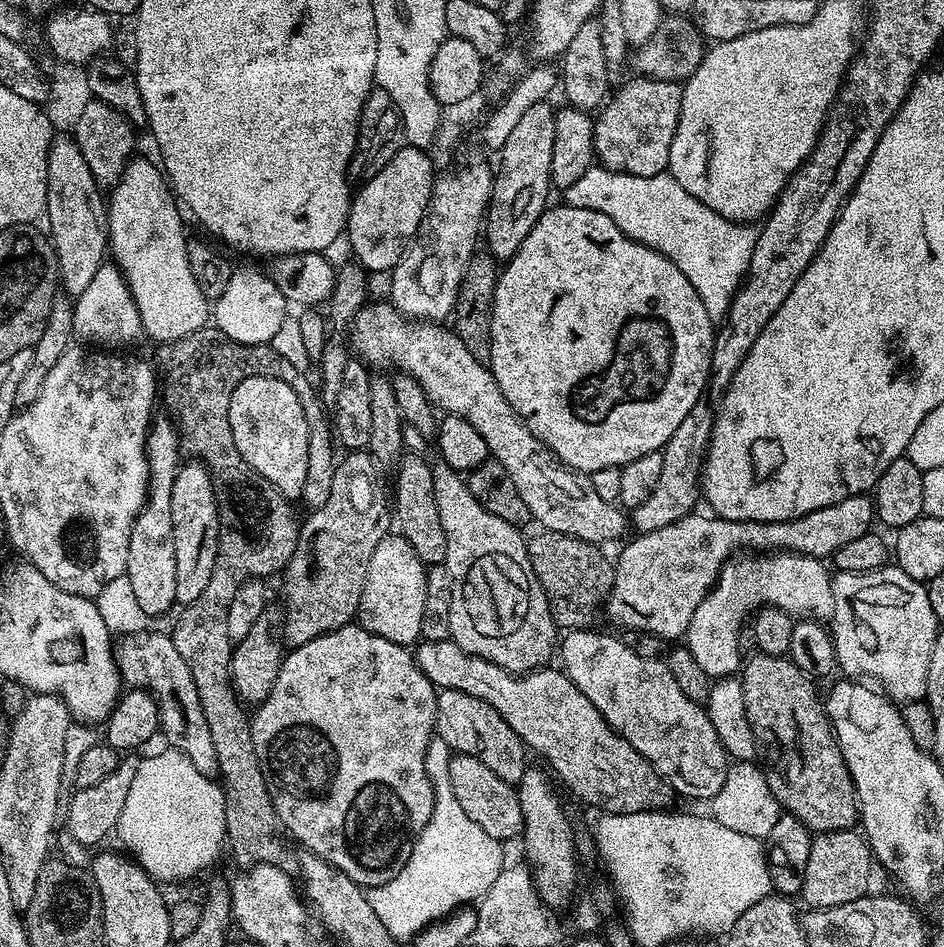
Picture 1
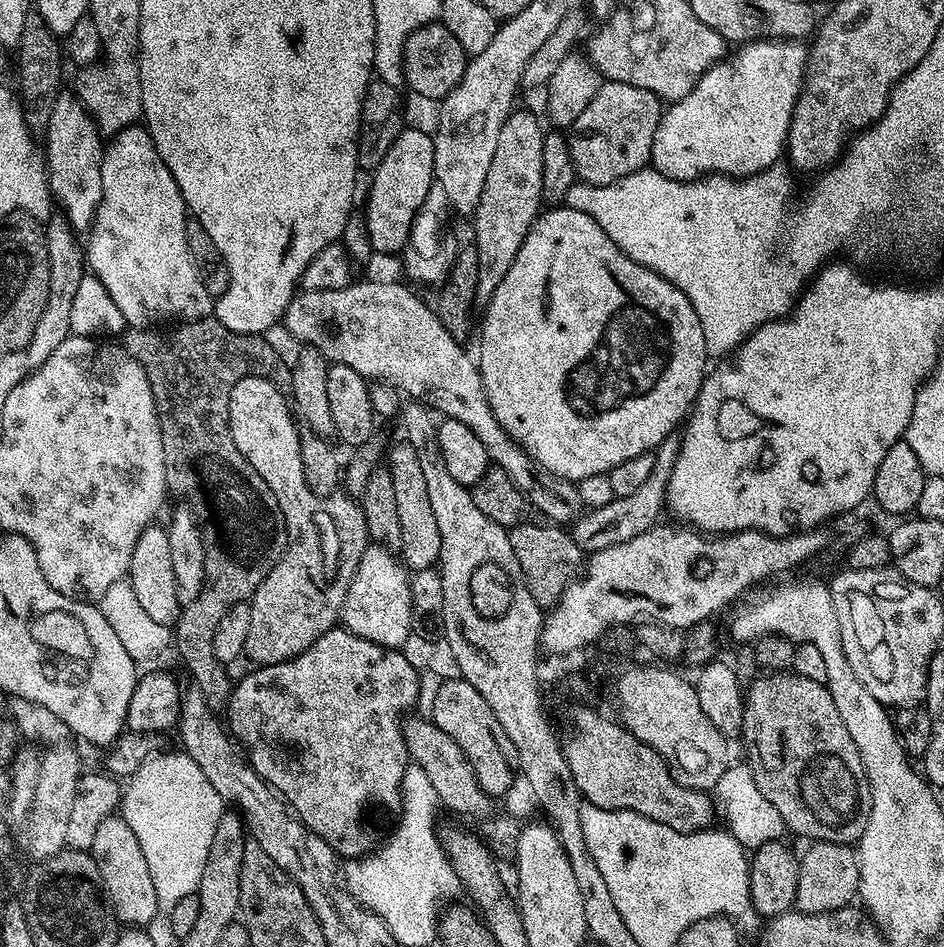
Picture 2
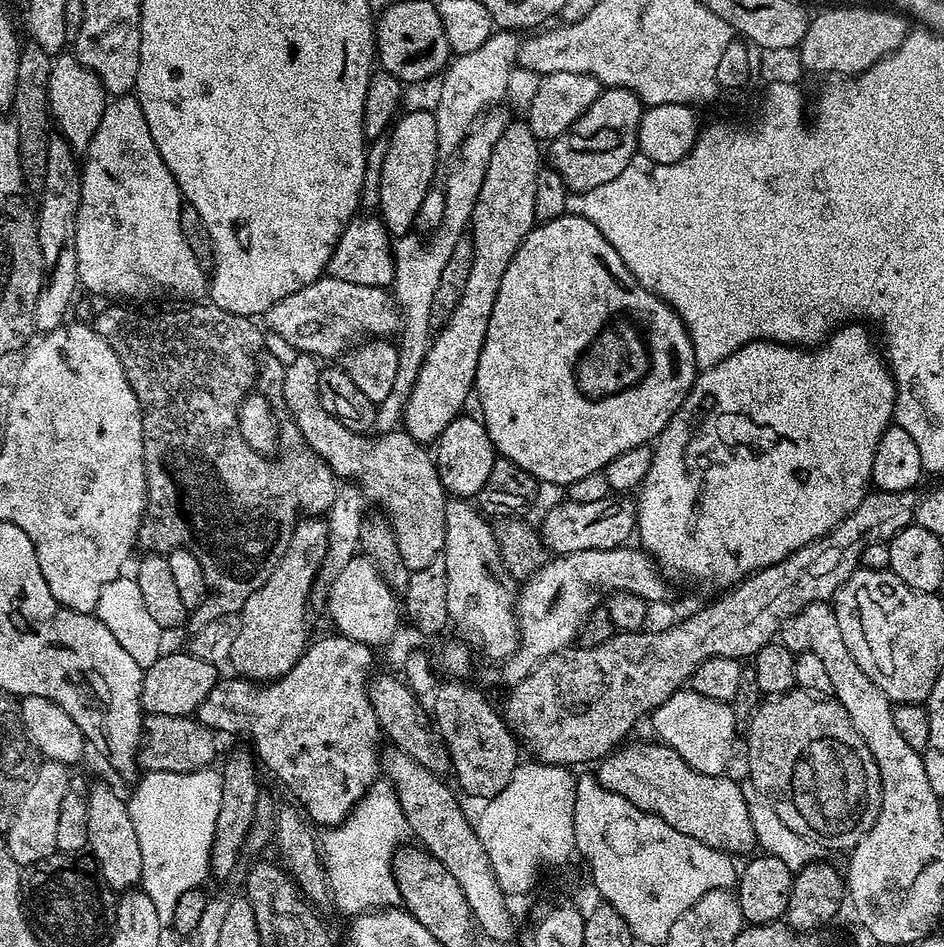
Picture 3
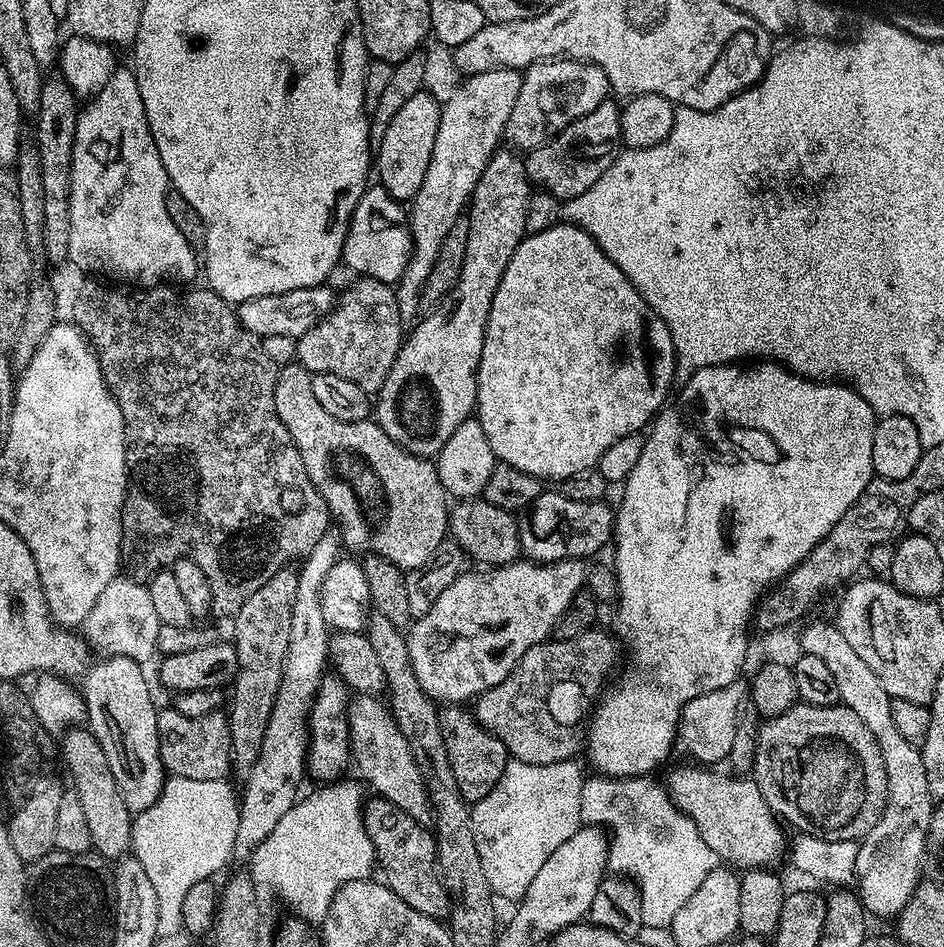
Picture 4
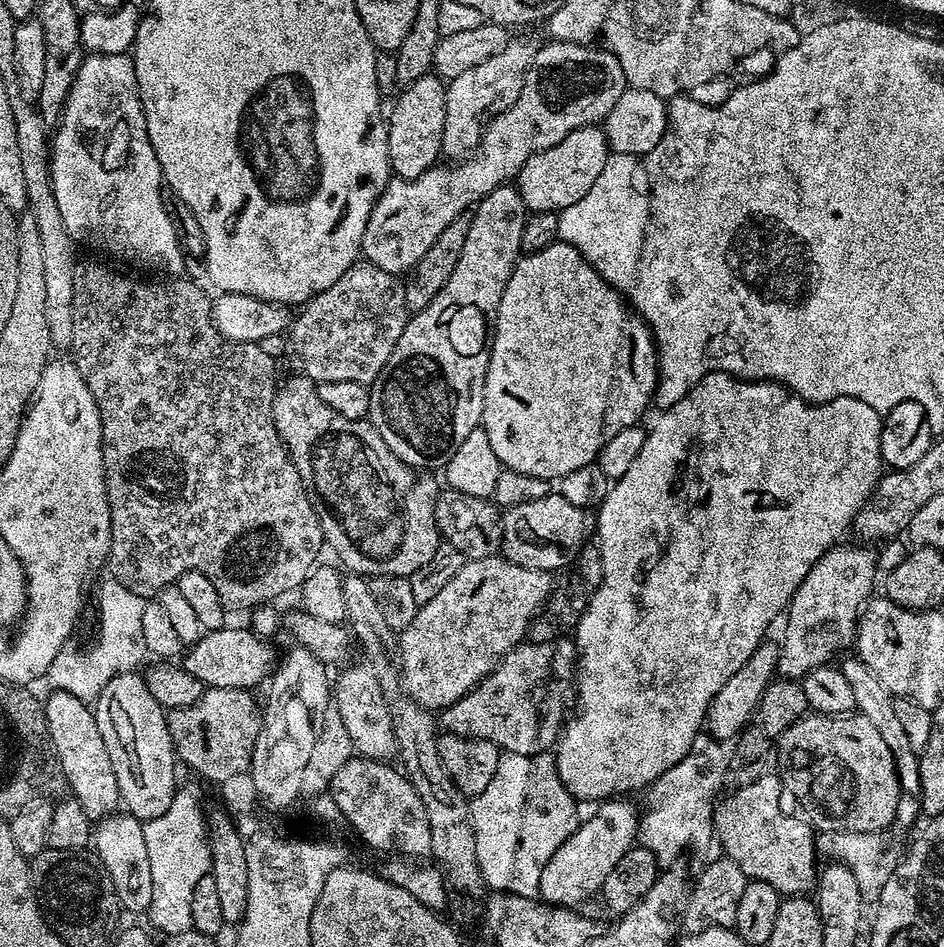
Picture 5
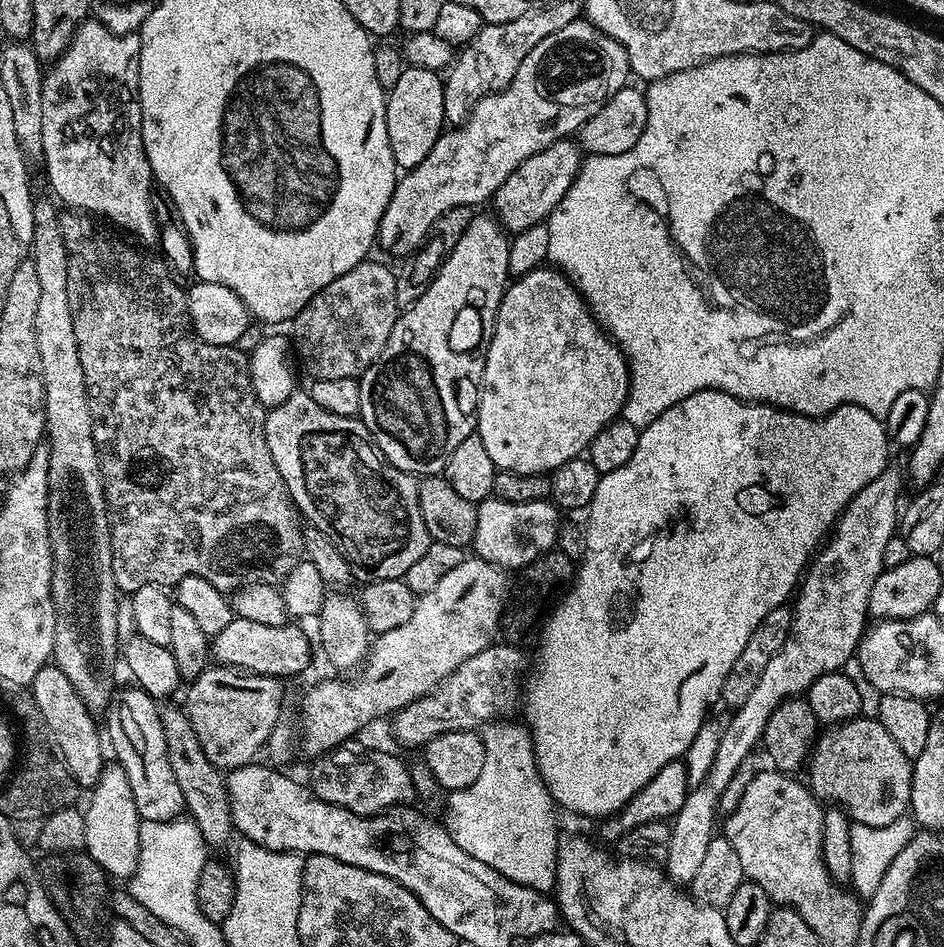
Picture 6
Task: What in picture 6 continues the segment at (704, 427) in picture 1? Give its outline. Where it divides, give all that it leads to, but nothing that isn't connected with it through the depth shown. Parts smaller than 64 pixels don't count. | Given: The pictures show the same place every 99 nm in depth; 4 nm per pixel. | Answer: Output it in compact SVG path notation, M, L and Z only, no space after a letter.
M489 498L479 501L476 509L476 529L470 548L479 559L495 564L501 570L520 568L557 547L562 525L561 513L551 499L538 502L506 502Z

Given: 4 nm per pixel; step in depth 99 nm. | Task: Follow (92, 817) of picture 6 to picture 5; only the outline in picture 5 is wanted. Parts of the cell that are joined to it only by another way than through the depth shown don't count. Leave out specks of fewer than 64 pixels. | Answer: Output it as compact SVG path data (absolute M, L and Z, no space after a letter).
M117 810L105 816L94 828L94 854L102 862L106 874L110 874L110 882L114 882L121 909L125 913L147 913L152 897L152 879L150 858L146 854L146 834L141 820L126 810Z

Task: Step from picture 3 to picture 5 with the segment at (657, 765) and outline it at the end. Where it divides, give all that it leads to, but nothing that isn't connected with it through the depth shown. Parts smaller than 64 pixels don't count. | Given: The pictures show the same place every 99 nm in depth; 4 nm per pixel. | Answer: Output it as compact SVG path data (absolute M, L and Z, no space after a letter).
M776 774L762 775L749 785L729 791L729 796L713 807L710 828L714 836L716 832L721 846L724 847L723 855L734 861L749 880L761 880L774 886L774 890L784 896L794 896L807 893L815 885L818 879L818 853L811 826L796 816L787 816L780 812L780 792L782 796L782 781Z

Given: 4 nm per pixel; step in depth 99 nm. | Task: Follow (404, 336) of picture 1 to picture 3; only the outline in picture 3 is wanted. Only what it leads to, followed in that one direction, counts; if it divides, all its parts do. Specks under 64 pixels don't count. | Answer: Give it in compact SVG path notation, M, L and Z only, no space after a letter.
M325 274L310 286L282 298L282 302L274 302L266 313L267 320L267 331L286 338L297 353L325 358L339 357L365 338L391 337L397 331L400 313L388 288L358 286L358 282L342 282Z

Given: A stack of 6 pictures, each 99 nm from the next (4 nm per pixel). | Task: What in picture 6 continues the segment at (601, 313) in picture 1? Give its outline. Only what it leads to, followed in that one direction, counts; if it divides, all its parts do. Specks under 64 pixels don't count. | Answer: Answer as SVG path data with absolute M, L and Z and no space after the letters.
M541 266L525 272L523 274L517 275L515 279L509 283L508 287L504 290L504 297L500 303L500 309L496 315L496 329L492 335L492 341L488 347L488 353L484 359L484 379L480 385L480 409L476 411L476 432L482 438L482 442L486 446L486 451L489 452L490 458L494 463L496 463L497 469L501 472L517 472L518 474L534 474L539 472L541 474L551 474L555 472L558 466L562 466L566 462L570 462L576 456L584 456L587 453L589 446L592 444L592 440L604 429L607 424L612 423L613 420L617 419L624 411L624 403L628 397L628 360L624 357L624 352L620 348L620 345L608 335L607 332L601 328L600 323L596 320L595 316L592 315L592 309L588 307L588 301L585 300L584 296L578 289L575 284L572 283L569 277L565 276L563 272L557 270L552 266Z

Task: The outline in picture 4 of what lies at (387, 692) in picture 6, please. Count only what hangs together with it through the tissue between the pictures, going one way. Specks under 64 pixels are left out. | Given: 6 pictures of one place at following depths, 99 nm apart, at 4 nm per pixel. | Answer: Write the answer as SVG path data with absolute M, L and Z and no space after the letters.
M583 559L559 560L553 564L517 562L489 567L484 571L488 576L471 570L461 572L455 582L442 590L432 609L411 625L412 632L407 633L410 662L414 666L414 674L418 674L418 682L422 682L422 690L426 690L432 700L449 705L475 701L488 688L498 686L498 682L512 673L530 646L543 644L555 633L556 623L572 599L585 587L584 564Z

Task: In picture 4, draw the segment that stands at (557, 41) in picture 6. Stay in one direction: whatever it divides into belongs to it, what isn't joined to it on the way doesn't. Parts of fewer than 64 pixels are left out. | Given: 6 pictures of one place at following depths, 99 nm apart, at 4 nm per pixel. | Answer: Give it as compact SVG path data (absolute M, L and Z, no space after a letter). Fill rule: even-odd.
M557 58L545 60L543 64L531 64L523 73L524 81L522 90L518 94L518 102L514 102L514 110L508 119L507 139L517 144L520 150L531 150L543 144L545 140L554 138L566 126L570 126L576 120L581 120L586 114L590 114L599 104L609 99L610 89L606 74L598 66L585 64L583 60L566 60ZM379 186L365 188L362 198L348 224L344 243L343 267L348 267L357 277L377 279L378 282L395 285L402 278L406 264L412 257L412 234L406 223L406 208L399 200L393 200L387 190Z

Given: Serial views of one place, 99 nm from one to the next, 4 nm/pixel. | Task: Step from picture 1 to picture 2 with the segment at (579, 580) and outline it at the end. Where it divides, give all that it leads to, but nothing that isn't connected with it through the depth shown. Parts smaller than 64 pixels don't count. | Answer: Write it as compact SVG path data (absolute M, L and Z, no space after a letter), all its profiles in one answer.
M525 522L510 529L508 537L512 543L514 554L518 558L518 566L522 566L522 574L526 578L526 586L530 594L534 594L537 604L541 609L551 610L556 607L560 596L569 583L577 579L578 573L585 567L586 553L584 549L578 546L578 542L563 527L548 526L552 528L543 528L540 524Z

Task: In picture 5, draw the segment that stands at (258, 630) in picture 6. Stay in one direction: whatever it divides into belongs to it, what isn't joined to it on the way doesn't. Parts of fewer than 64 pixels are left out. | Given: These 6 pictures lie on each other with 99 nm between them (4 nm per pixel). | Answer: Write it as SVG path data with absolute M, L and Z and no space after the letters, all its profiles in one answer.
M225 626L205 632L198 643L191 645L183 657L182 666L198 682L209 688L255 689L255 684L263 685L276 670L278 652L271 648L269 641L257 636L251 627L231 628Z

